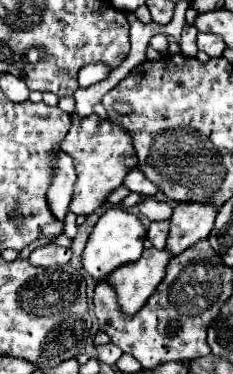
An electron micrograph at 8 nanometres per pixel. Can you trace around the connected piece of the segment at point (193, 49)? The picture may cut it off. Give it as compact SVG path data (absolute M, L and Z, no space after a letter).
M185 23L185 29L191 29L191 33L193 35L187 35L187 31L181 35L181 41L179 41L179 45L181 45L181 53L185 55L185 57L195 57L197 55L197 29L193 29L193 25L189 25L189 23Z

